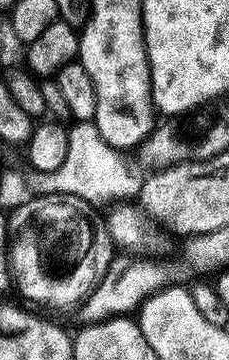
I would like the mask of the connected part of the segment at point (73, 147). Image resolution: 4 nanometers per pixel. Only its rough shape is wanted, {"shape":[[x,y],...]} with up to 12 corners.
{"shape":[[76,122],[55,172],[28,172],[34,194],[95,207],[136,198],[142,174]]}

